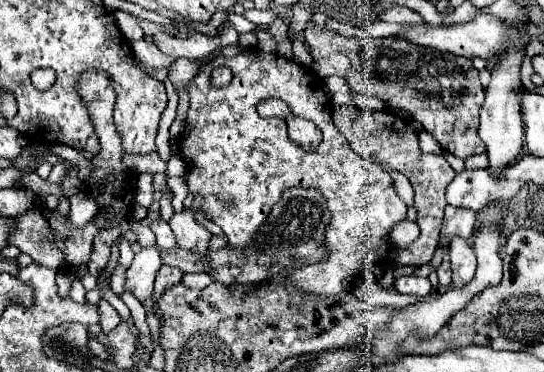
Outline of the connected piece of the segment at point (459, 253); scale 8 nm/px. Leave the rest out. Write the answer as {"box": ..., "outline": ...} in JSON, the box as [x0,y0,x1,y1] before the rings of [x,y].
{"box":[449,238,477,286],"outline":[[[453,238],[449,244],[449,256],[451,256],[451,272],[453,272],[451,286],[467,284],[473,278],[475,268],[477,268],[477,260],[475,260],[469,240]]]}

